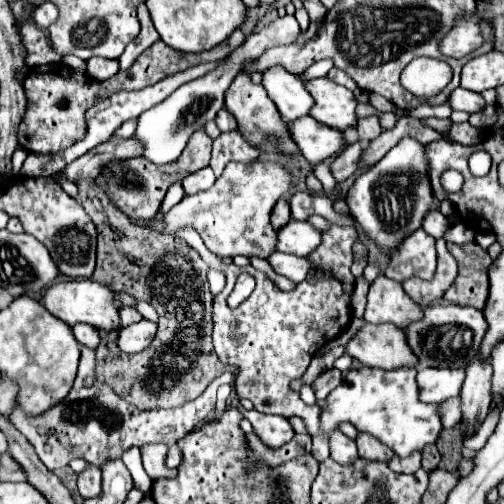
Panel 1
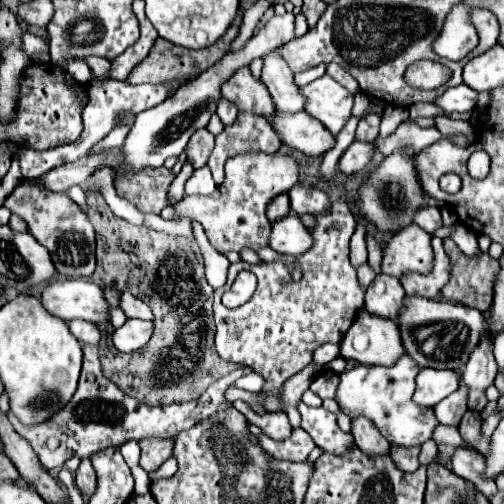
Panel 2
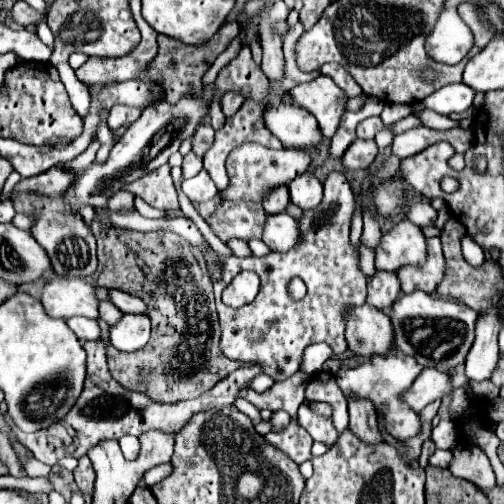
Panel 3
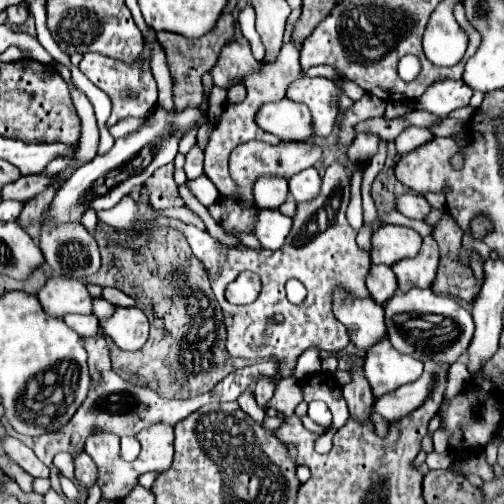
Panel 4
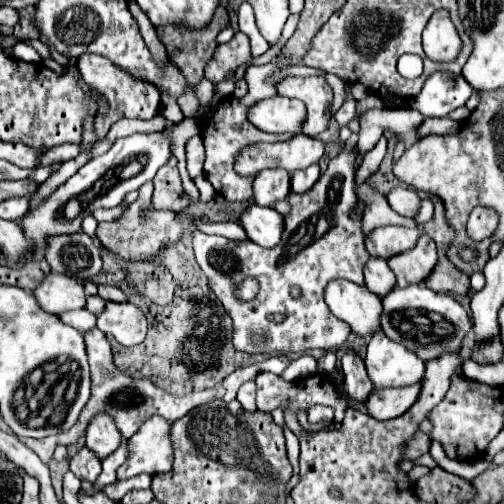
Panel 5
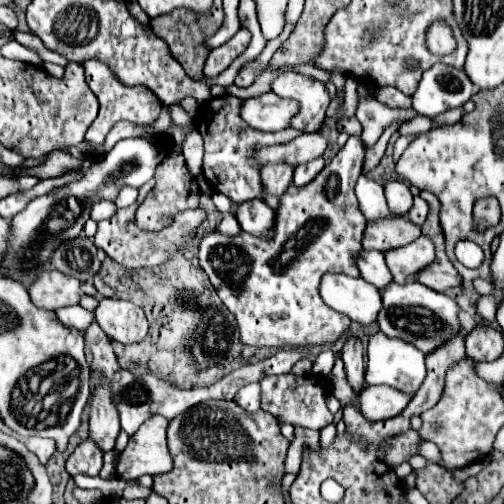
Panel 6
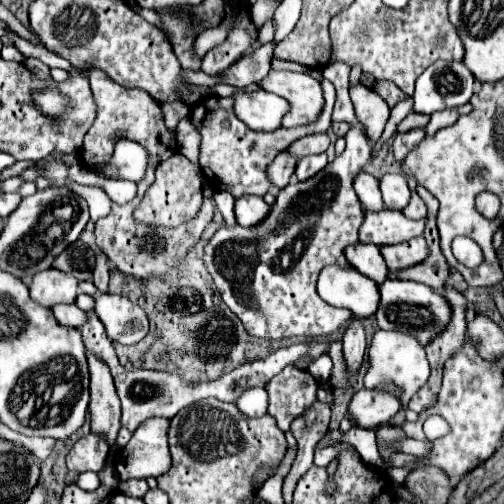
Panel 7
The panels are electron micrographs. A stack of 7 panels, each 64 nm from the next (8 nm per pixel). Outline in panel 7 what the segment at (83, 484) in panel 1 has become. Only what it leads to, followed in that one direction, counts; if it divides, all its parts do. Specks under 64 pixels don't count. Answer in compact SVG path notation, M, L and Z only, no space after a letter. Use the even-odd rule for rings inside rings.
M90 432L72 446L70 454L66 456L66 466L72 472L100 472L104 468L106 456L108 444L104 444L104 438Z

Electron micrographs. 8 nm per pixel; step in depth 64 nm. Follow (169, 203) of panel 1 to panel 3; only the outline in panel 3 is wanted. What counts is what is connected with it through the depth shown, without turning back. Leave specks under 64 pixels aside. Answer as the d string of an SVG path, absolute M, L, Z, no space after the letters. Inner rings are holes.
M186 154L184 156L184 162L182 162L182 178L192 178L196 176L196 172L202 170L202 160L198 156L192 156L192 154Z

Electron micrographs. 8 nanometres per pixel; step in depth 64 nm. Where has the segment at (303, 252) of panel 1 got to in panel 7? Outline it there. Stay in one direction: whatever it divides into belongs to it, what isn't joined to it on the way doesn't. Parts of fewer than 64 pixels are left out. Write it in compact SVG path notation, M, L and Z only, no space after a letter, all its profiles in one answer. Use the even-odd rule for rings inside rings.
M242 196L236 200L234 212L236 212L238 224L244 228L250 228L260 224L264 216L268 216L270 206L260 196Z

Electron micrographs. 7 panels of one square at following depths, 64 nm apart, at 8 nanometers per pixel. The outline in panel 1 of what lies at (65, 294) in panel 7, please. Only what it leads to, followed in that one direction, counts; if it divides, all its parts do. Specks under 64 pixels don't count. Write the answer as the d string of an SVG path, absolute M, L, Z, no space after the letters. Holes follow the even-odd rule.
M94 280L56 282L46 290L42 304L52 316L64 320L68 326L90 324L96 330L106 330L106 332L114 332L122 328L120 326L120 302L116 298L116 292Z

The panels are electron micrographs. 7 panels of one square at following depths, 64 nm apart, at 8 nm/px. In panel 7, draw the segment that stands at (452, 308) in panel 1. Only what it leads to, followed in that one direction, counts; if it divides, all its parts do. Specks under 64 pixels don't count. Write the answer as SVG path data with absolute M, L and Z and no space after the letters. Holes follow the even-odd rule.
M386 280L380 286L380 294L382 300L376 312L376 320L382 330L398 330L398 332L406 330L404 334L414 336L422 346L426 346L432 338L442 334L450 322L452 306L444 296L440 296L440 292L428 288L426 284L410 280Z

